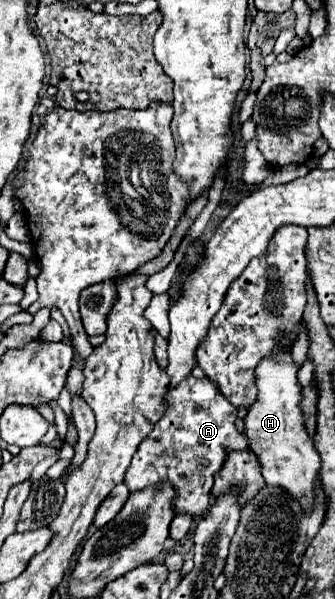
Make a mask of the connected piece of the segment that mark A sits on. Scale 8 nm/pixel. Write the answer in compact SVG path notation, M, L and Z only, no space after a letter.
M208 377L184 379L174 391L170 391L166 401L168 409L164 417L140 443L126 471L124 483L136 493L166 481L176 489L174 513L196 519L208 511L208 493L214 485L214 475L224 467L228 451L252 451L250 439L236 431L236 409Z

